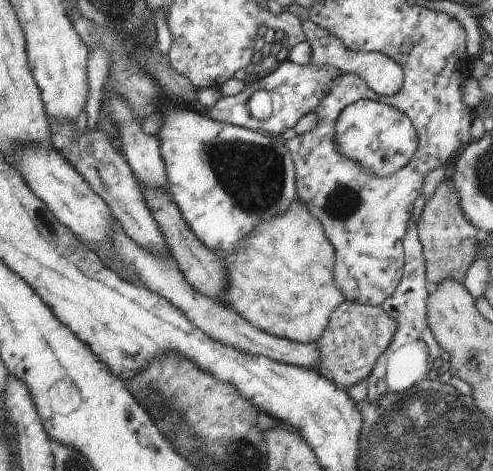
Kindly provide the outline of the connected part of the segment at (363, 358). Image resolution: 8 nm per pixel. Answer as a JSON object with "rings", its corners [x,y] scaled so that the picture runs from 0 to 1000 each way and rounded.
{"rings":[[[696,639],[667,677],[663,703],[655,703],[651,720],[639,728],[651,741],[651,788],[663,792],[684,826],[700,826],[716,817],[728,805],[740,805],[765,766],[765,758],[777,749],[777,741],[789,732],[793,715],[801,707],[801,686],[777,665],[769,648],[728,643],[728,639]]]}

